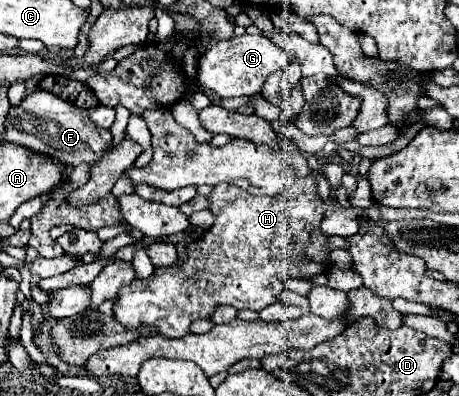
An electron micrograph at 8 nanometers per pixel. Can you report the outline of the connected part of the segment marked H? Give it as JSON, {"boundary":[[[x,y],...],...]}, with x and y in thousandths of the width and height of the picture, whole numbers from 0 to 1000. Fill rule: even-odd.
{"boundary":[[[647,449],[638,470],[621,475],[603,495],[551,495],[503,465],[473,465],[455,490],[455,530],[468,540],[468,566],[434,601],[407,616],[407,657],[377,662],[359,677],[303,707],[294,702],[281,722],[259,727],[246,793],[272,828],[333,823],[342,843],[359,854],[399,854],[412,843],[412,823],[434,803],[460,803],[473,773],[508,773],[512,783],[556,783],[595,768],[612,742],[612,712],[621,702],[678,702],[712,687],[717,677],[717,596],[699,586],[708,551],[708,510],[691,490],[686,449]]]}

